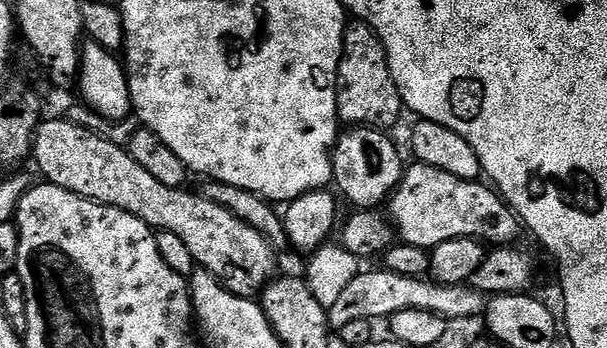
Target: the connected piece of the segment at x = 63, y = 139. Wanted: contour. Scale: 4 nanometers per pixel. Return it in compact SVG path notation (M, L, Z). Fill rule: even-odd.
M65 117L54 118L51 122L39 121L34 131L32 162L38 165L37 173L39 175L42 173L46 177L43 179L51 186L59 186L68 192L105 206L132 212L132 216L144 220L155 231L176 232L176 236L180 236L180 240L184 240L184 245L192 251L195 263L201 269L208 271L226 290L231 290L233 294L238 294L241 298L254 298L261 295L267 282L275 277L275 247L263 234L256 232L256 228L244 224L244 220L232 216L232 212L228 212L226 208L220 208L220 204L216 204L211 198L201 193L189 194L189 189L186 188L181 190L164 188L160 180L144 172L144 168L140 168L140 164L136 164L136 160L128 156L125 148L112 144L95 134L89 134L84 128L72 124Z

